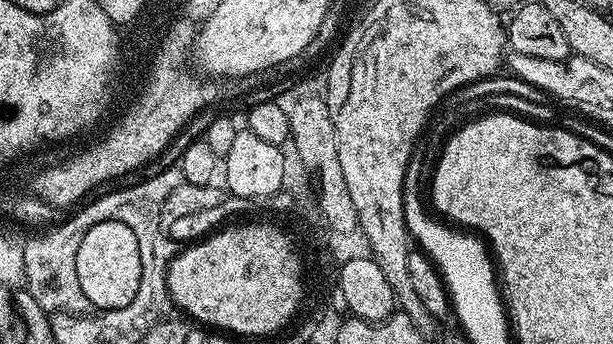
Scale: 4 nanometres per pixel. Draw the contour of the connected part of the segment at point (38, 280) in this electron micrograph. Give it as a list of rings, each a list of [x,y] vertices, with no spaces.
[[[68,217],[40,233],[33,233],[30,239],[24,240],[25,261],[24,286],[39,301],[39,305],[46,313],[66,311],[72,315],[84,315],[90,310],[87,293],[81,291],[79,273],[75,270],[75,257],[79,253],[79,239],[75,239],[75,227]]]

